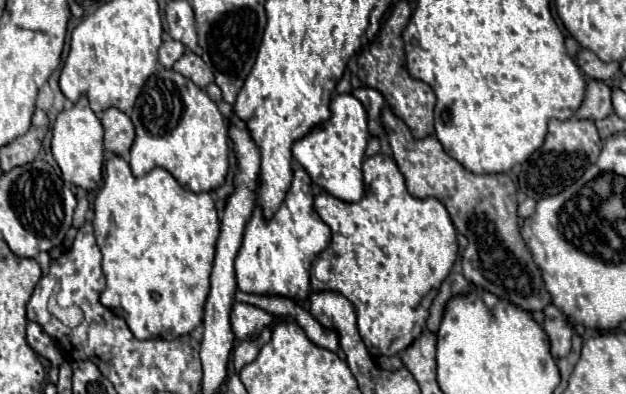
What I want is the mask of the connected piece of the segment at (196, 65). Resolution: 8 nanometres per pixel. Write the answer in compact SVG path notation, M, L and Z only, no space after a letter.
M186 51L174 65L172 65L174 71L182 73L184 77L188 77L190 81L194 81L200 89L204 89L206 85L210 85L214 81L214 75L212 71L206 67L206 63L194 55L192 51Z

